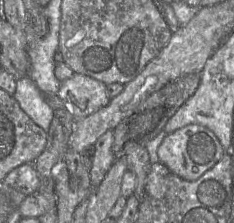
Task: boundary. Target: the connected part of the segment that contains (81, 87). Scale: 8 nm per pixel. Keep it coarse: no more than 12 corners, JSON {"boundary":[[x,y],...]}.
{"boundary":[[78,73],[57,95],[74,119],[110,102],[106,84]]}

